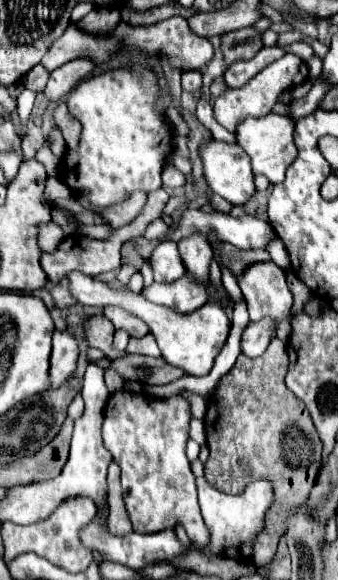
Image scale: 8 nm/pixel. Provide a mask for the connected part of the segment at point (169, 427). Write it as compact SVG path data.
M115 392L109 398L103 422L103 442L113 460L121 466L123 502L133 530L151 534L183 522L191 540L205 544L209 532L197 504L197 484L185 454L189 440L191 404L183 396L141 398L141 394Z

